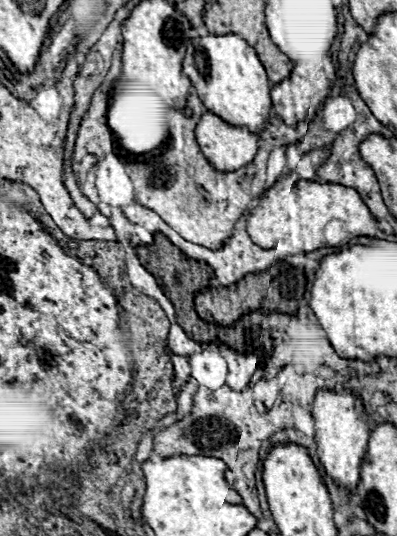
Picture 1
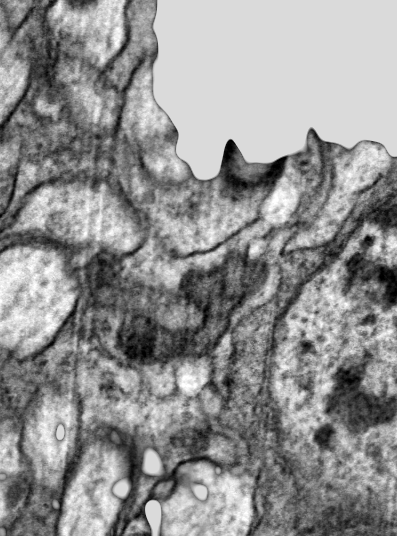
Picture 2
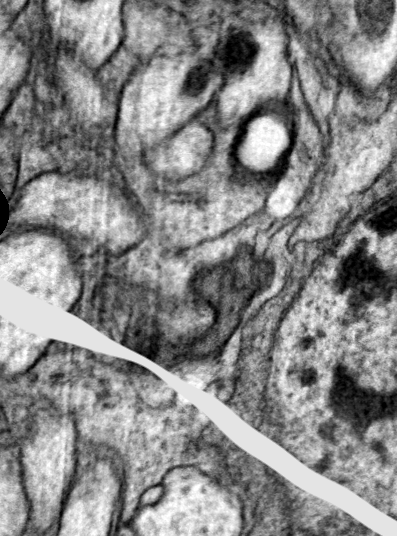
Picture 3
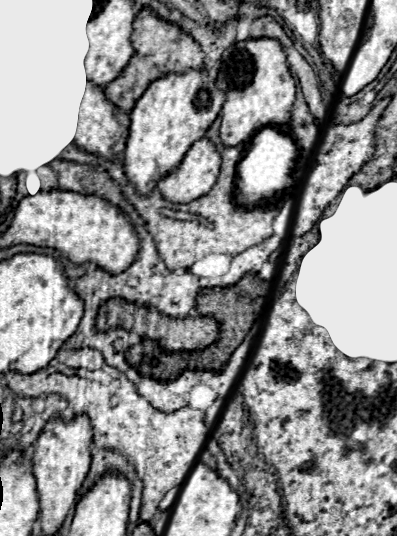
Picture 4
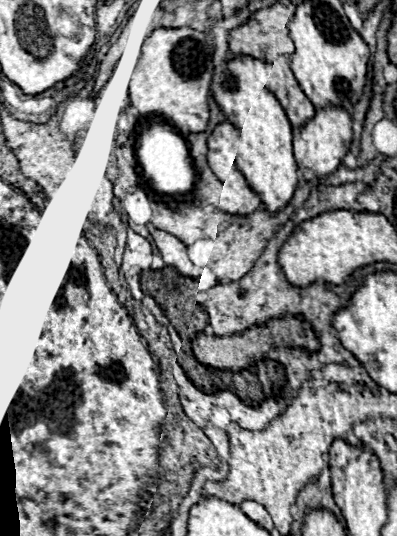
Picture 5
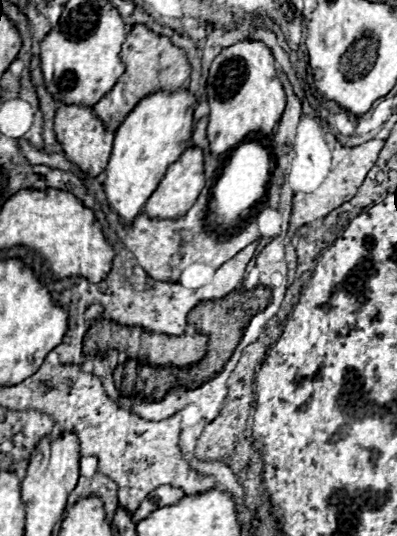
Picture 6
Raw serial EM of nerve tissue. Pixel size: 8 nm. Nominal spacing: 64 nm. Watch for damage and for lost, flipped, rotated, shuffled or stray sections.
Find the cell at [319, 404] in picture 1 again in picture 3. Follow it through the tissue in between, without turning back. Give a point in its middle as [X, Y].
[48, 456]

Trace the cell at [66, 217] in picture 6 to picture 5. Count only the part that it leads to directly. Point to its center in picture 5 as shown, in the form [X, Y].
[329, 248]

